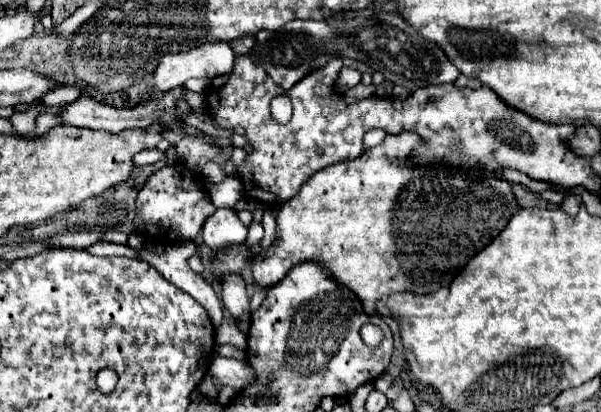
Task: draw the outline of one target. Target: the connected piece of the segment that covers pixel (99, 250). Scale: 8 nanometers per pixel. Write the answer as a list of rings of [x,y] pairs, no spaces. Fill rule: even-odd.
[[[97,242],[91,248],[87,248],[89,254],[97,256],[127,256],[127,258],[141,258],[137,250],[125,246],[125,244],[107,244],[107,242]]]

